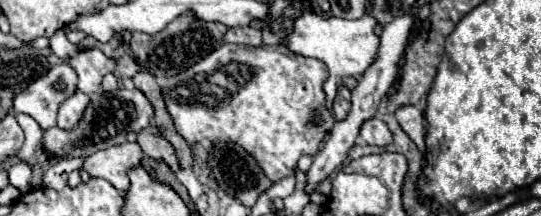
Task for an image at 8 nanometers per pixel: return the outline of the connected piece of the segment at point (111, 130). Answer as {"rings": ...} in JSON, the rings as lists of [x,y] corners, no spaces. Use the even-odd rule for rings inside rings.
{"rings":[[[117,89],[109,93],[97,93],[95,99],[85,109],[85,115],[81,123],[73,131],[63,131],[59,127],[51,127],[43,133],[43,145],[51,155],[57,157],[87,157],[99,149],[107,149],[113,145],[121,145],[127,141],[129,133],[137,133],[139,129],[145,129],[153,117],[151,103],[139,89]]]}

